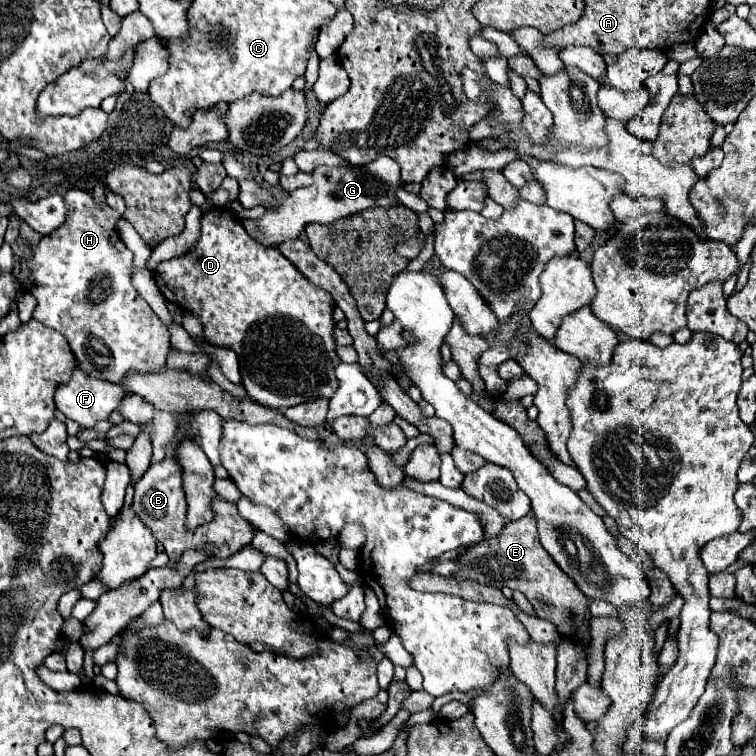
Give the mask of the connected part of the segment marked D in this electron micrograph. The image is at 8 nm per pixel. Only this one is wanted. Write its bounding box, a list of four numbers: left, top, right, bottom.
[154,209,340,409]

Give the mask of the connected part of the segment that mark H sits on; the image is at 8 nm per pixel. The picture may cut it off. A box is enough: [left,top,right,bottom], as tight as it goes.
[18,189,170,383]

